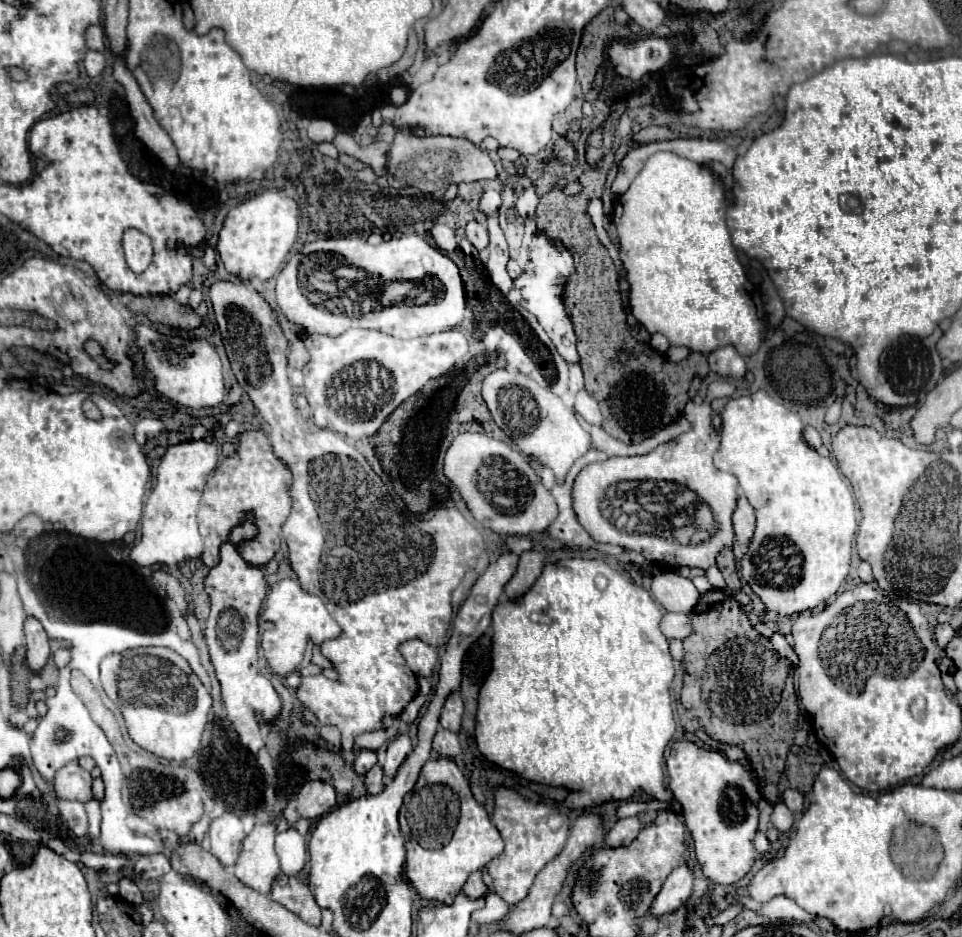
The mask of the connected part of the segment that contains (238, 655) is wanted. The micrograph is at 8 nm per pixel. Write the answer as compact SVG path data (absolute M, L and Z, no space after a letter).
M250 519L242 527L236 527L230 541L222 545L220 563L212 567L206 577L206 591L210 595L210 617L204 637L210 649L216 679L222 685L222 701L226 703L228 719L236 729L240 743L256 755L264 747L258 717L262 717L262 721L268 725L276 723L280 719L282 699L272 681L258 673L258 609L268 585L262 571L258 567L246 565L244 559L238 555L238 543L242 539L252 539L254 535L256 527Z

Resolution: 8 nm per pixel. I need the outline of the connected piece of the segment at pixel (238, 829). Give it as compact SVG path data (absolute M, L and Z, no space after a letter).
M224 813L212 821L208 835L212 843L210 851L222 861L222 865L234 865L242 847L242 839L246 837L240 819L234 813Z

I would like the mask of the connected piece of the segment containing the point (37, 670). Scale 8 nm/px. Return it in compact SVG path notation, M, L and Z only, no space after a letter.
M32 617L26 619L24 631L26 631L26 643L28 643L28 653L26 653L28 667L30 667L30 671L34 675L40 675L42 669L50 661L50 641L48 641L48 635L46 635L44 627L36 619L32 619Z

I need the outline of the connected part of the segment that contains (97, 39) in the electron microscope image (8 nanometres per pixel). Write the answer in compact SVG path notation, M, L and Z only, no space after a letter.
M92 25L86 29L86 45L94 51L104 51L104 33L100 25Z

